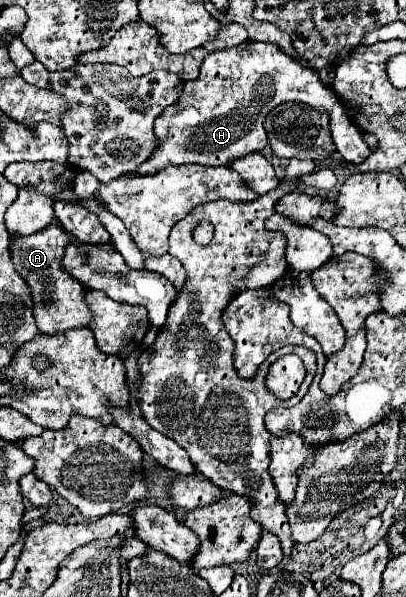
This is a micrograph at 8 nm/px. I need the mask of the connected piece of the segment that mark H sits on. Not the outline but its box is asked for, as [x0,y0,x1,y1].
[135,41,369,175]

